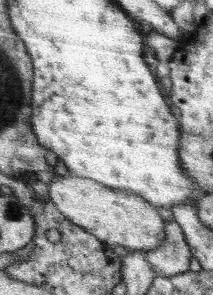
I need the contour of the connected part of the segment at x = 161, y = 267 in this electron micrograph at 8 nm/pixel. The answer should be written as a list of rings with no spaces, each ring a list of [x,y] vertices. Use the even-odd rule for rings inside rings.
[[[171,220],[164,225],[164,240],[157,248],[145,252],[145,261],[151,265],[157,278],[175,277],[190,269],[191,250],[181,226]]]

